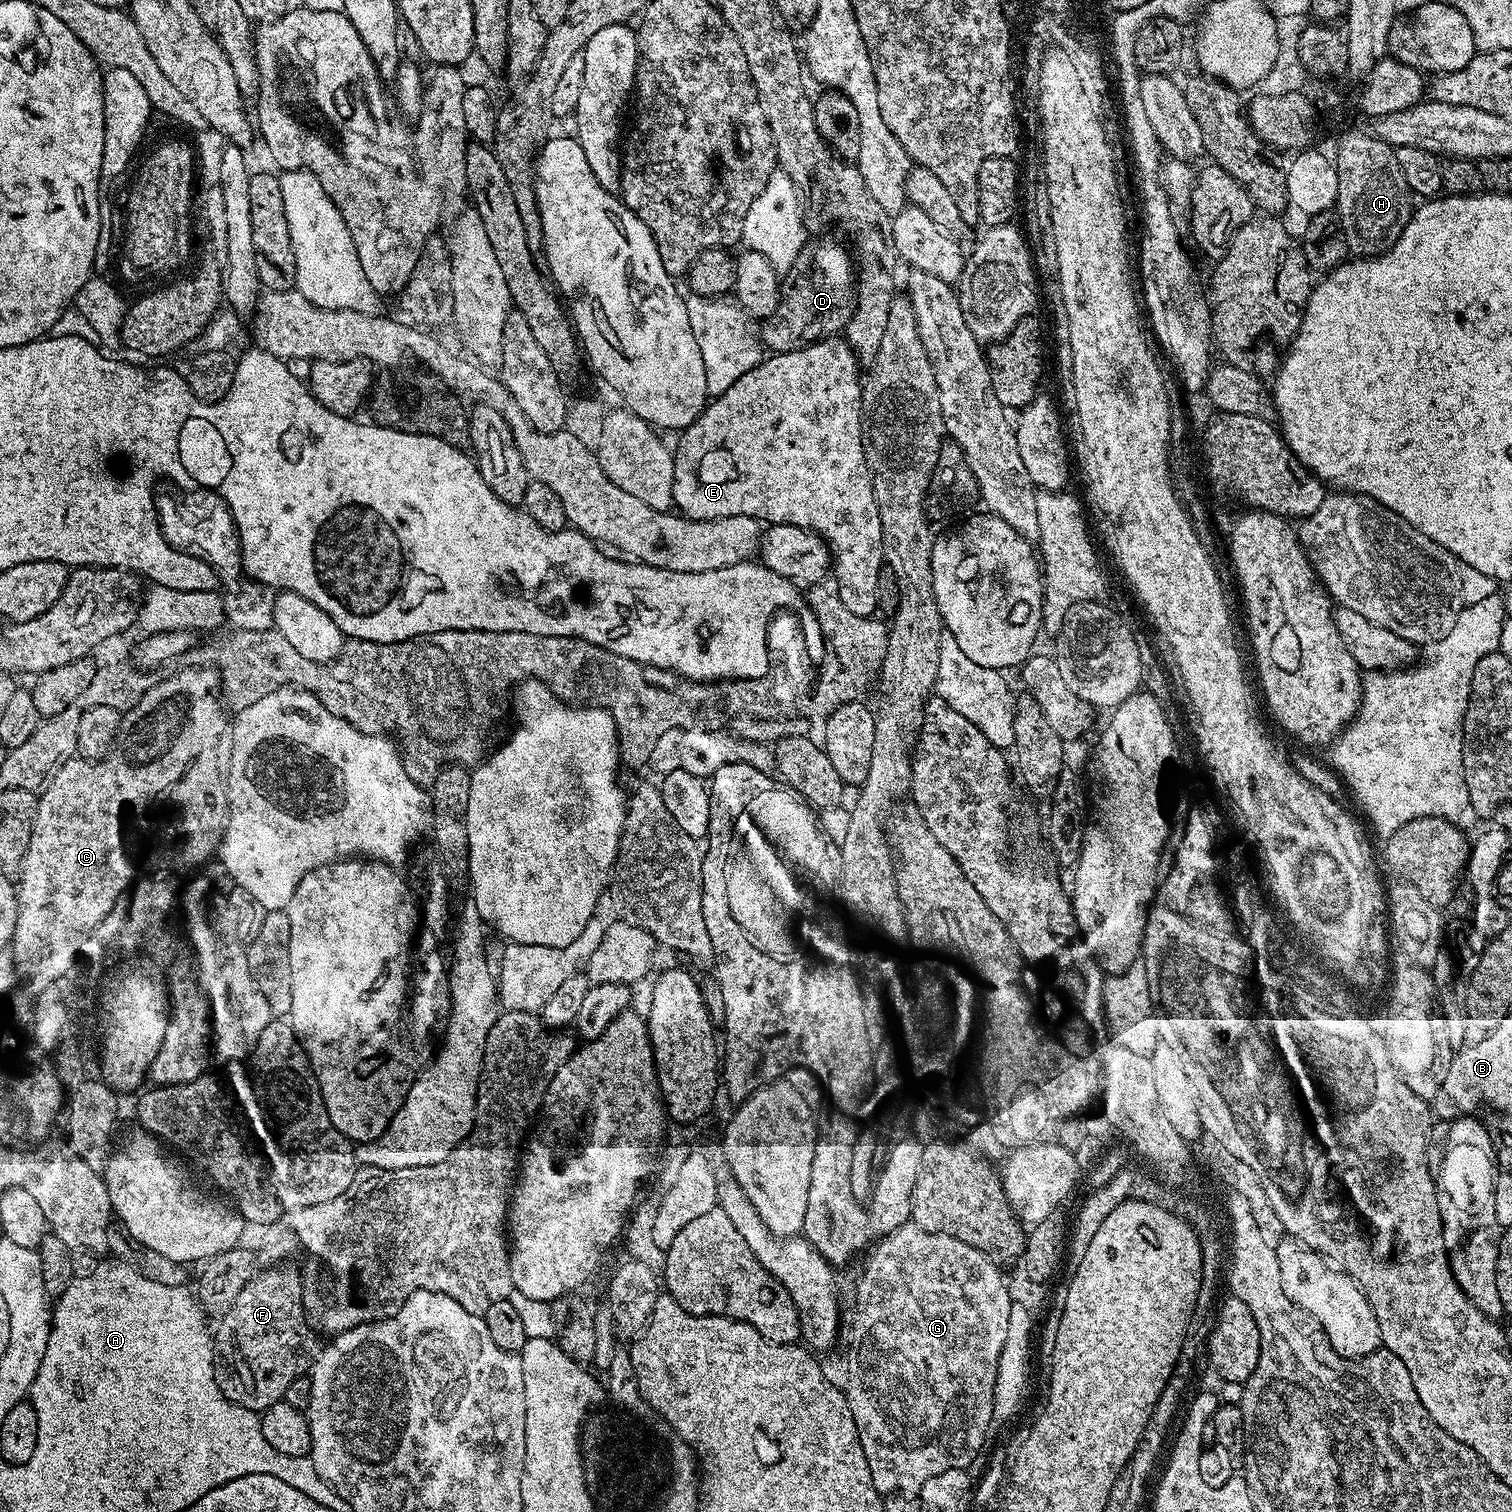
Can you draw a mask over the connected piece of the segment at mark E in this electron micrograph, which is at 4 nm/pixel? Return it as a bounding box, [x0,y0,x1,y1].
[672,338,885,616]

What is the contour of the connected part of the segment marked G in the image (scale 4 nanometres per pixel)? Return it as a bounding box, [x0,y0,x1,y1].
[848,1222,1014,1494]

